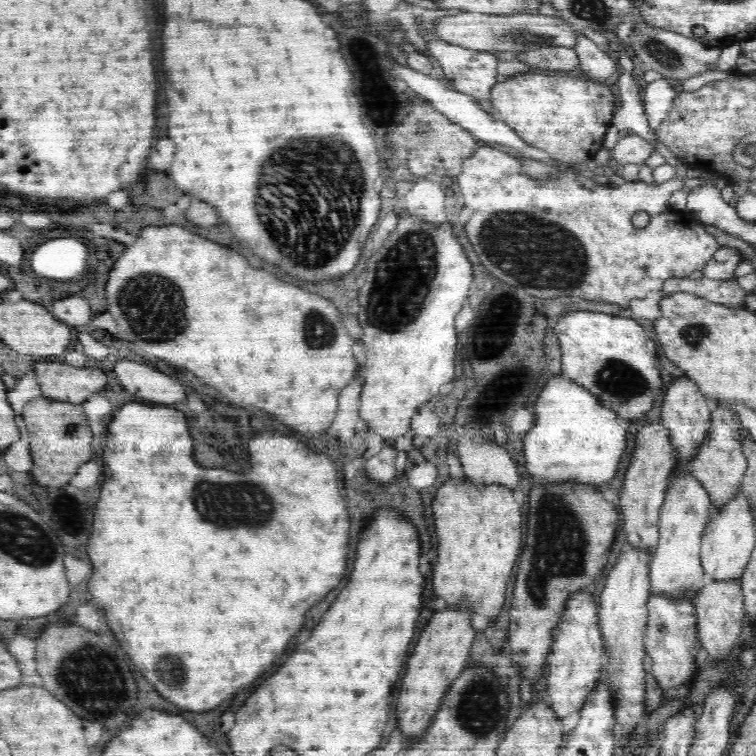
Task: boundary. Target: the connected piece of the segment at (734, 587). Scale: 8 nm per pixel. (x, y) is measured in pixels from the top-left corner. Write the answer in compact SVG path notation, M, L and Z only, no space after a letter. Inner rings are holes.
M732 579L731 582L707 580L703 590L695 596L693 603L698 618L697 631L700 644L706 648L706 653L712 658L726 657L737 646L739 636L746 625L741 579Z

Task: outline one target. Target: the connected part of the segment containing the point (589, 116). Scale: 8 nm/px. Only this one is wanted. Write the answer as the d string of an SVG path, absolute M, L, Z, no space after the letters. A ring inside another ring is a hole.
M531 69L496 83L491 88L491 108L496 116L514 129L528 145L548 152L548 156L554 160L583 164L594 159L602 148L606 130L610 128L615 116L616 98L609 83L587 81L561 72L553 74Z

